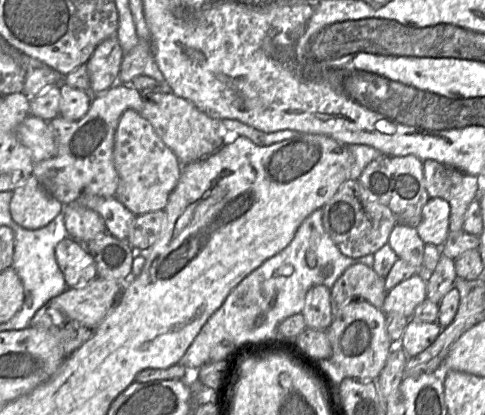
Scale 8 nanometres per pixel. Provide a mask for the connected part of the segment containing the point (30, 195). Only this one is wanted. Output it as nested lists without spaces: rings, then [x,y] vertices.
[[[32,174],[27,181],[13,191],[10,201],[12,219],[23,228],[36,230],[45,227],[56,217],[62,217],[65,205],[51,195]]]

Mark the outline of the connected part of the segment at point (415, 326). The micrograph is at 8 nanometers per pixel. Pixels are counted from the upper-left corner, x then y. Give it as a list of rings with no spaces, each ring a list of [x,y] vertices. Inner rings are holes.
[[[410,318],[399,340],[407,356],[413,357],[432,345],[442,329],[437,321],[428,323]]]

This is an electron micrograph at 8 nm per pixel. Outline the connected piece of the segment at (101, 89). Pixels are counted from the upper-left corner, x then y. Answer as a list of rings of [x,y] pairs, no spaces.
[[[117,36],[100,43],[86,63],[91,96],[103,94],[118,80],[124,53]]]

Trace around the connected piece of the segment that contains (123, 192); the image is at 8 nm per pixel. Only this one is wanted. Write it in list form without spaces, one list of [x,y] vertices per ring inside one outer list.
[[[133,109],[125,110],[120,117],[114,138],[113,160],[119,176],[115,193],[117,200],[136,216],[164,210],[178,184],[183,165],[150,122]]]

